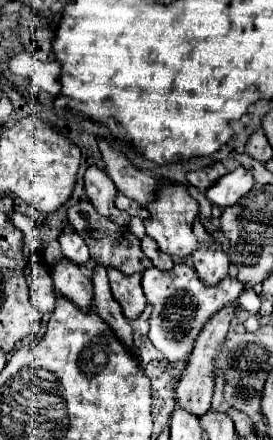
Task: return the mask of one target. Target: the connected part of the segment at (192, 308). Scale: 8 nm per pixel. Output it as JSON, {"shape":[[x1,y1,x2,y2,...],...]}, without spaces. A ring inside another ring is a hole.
{"shape":[[184,262,174,264,174,268,168,272,162,272,158,268,148,268,142,274,142,286,146,300,152,306,148,338,172,366,182,360,188,360,188,356,194,350,194,342,202,332,202,326,208,322,208,318,214,316,218,310,222,310,222,306,232,304,242,292,242,282,230,276,218,282,218,286,206,286,198,278,196,270]]}

